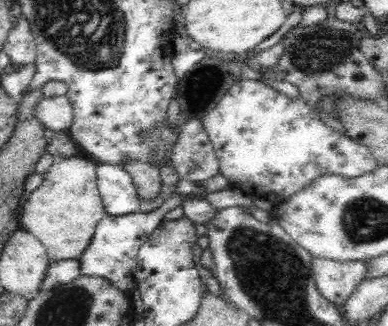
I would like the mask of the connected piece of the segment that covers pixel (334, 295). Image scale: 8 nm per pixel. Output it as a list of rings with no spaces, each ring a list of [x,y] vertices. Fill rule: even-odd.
[[[312,257],[314,281],[320,295],[332,305],[346,305],[354,289],[366,279],[368,263],[364,261],[330,261]]]

